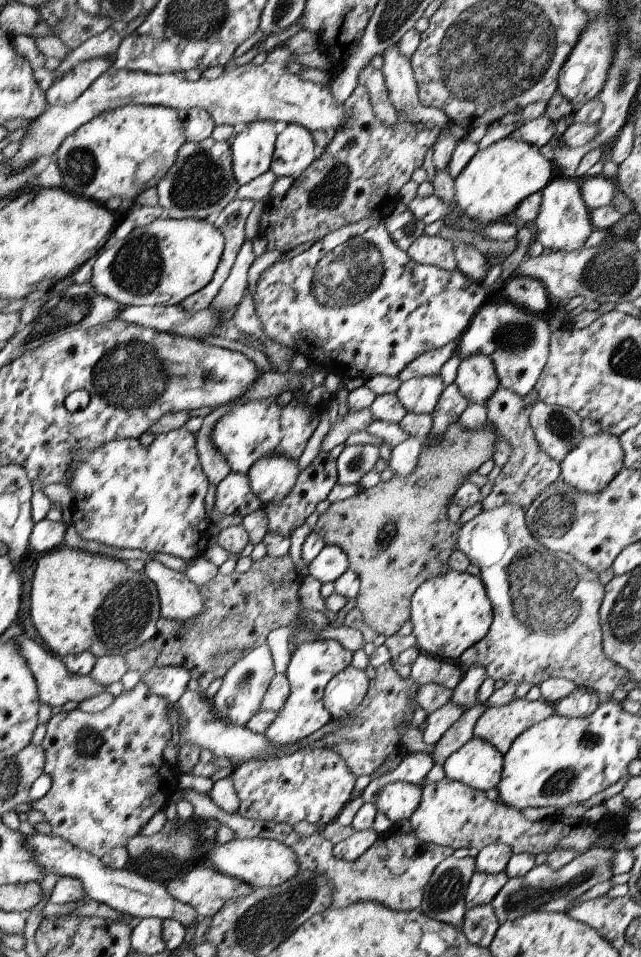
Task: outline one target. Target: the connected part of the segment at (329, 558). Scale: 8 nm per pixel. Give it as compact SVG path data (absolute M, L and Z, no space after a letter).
M326 545L309 565L309 574L323 585L334 582L350 568L350 560L338 545Z

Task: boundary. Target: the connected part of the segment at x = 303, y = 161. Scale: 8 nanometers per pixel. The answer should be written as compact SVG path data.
M289 124L278 135L271 170L277 177L298 178L315 159L316 148L312 132L302 125Z

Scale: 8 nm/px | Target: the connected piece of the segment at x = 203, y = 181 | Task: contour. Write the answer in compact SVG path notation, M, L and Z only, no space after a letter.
M212 137L198 142L188 141L178 151L176 162L155 186L159 205L172 219L213 219L237 198L239 184L232 170L231 144Z

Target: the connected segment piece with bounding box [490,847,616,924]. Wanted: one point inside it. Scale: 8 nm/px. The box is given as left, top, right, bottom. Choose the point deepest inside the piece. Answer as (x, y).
(543, 889)

